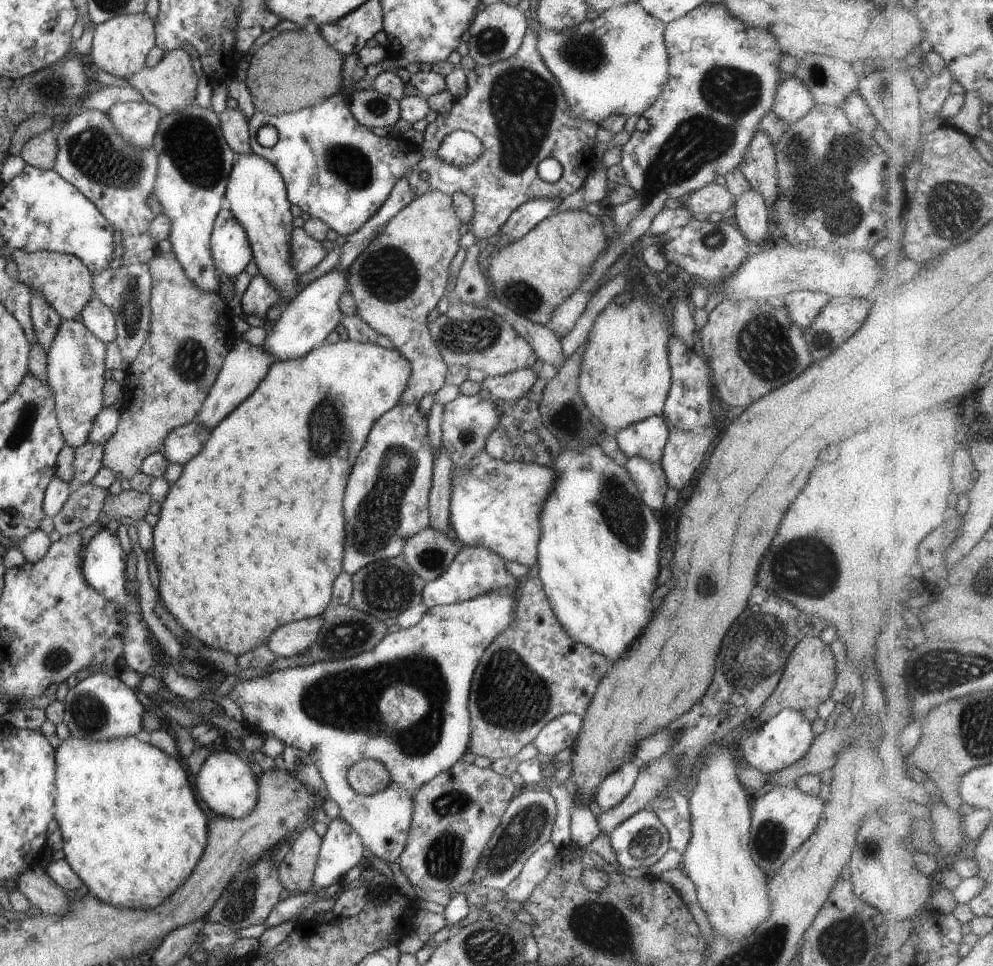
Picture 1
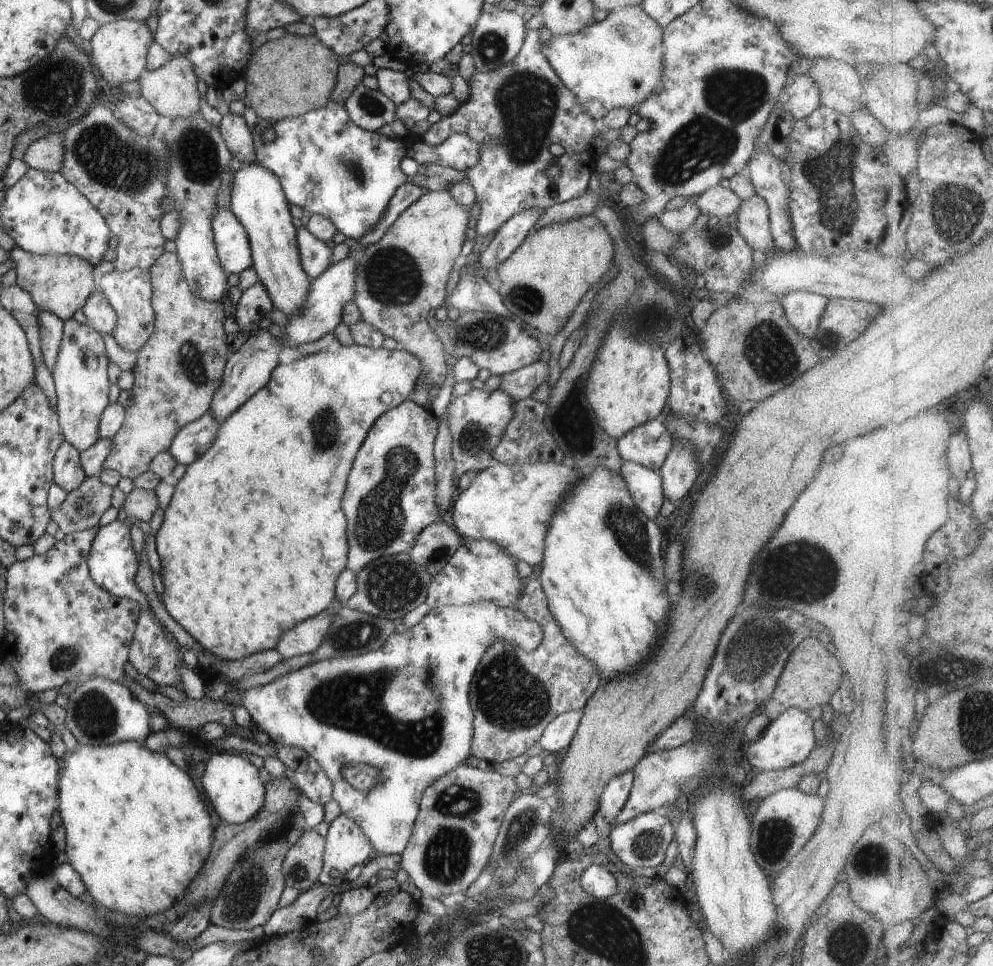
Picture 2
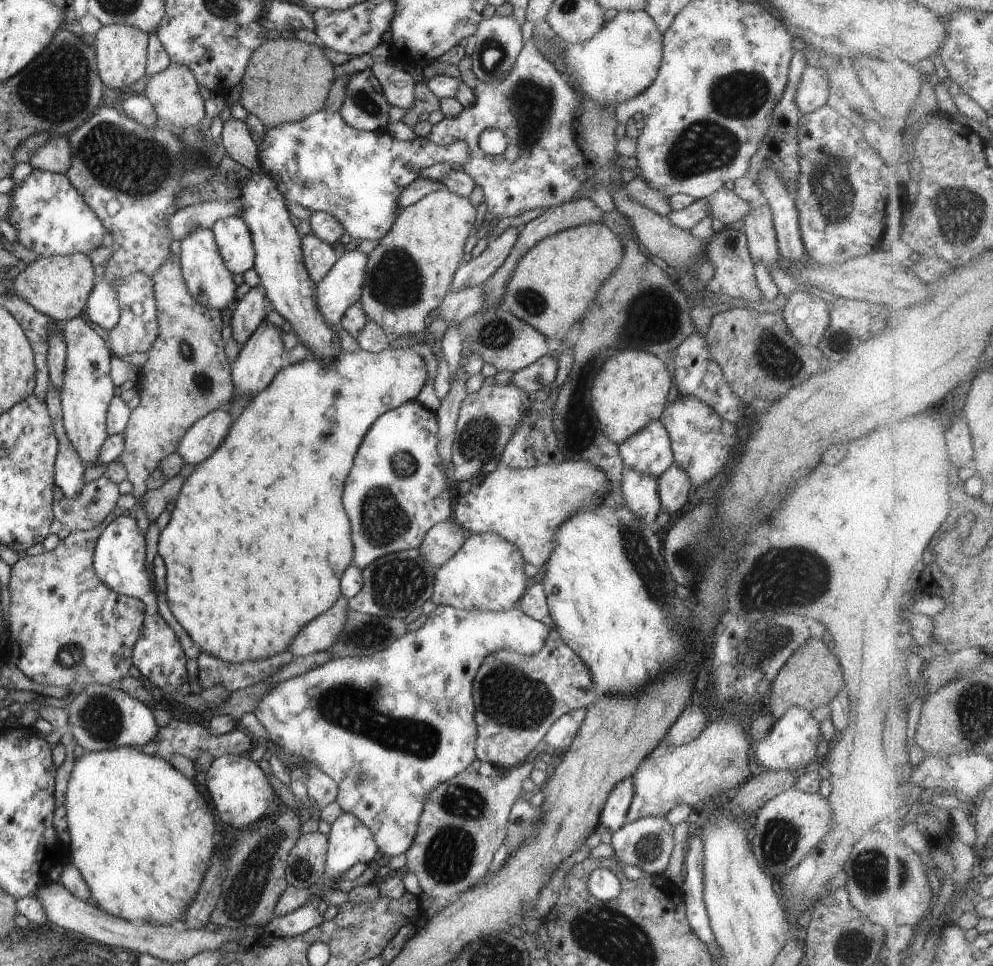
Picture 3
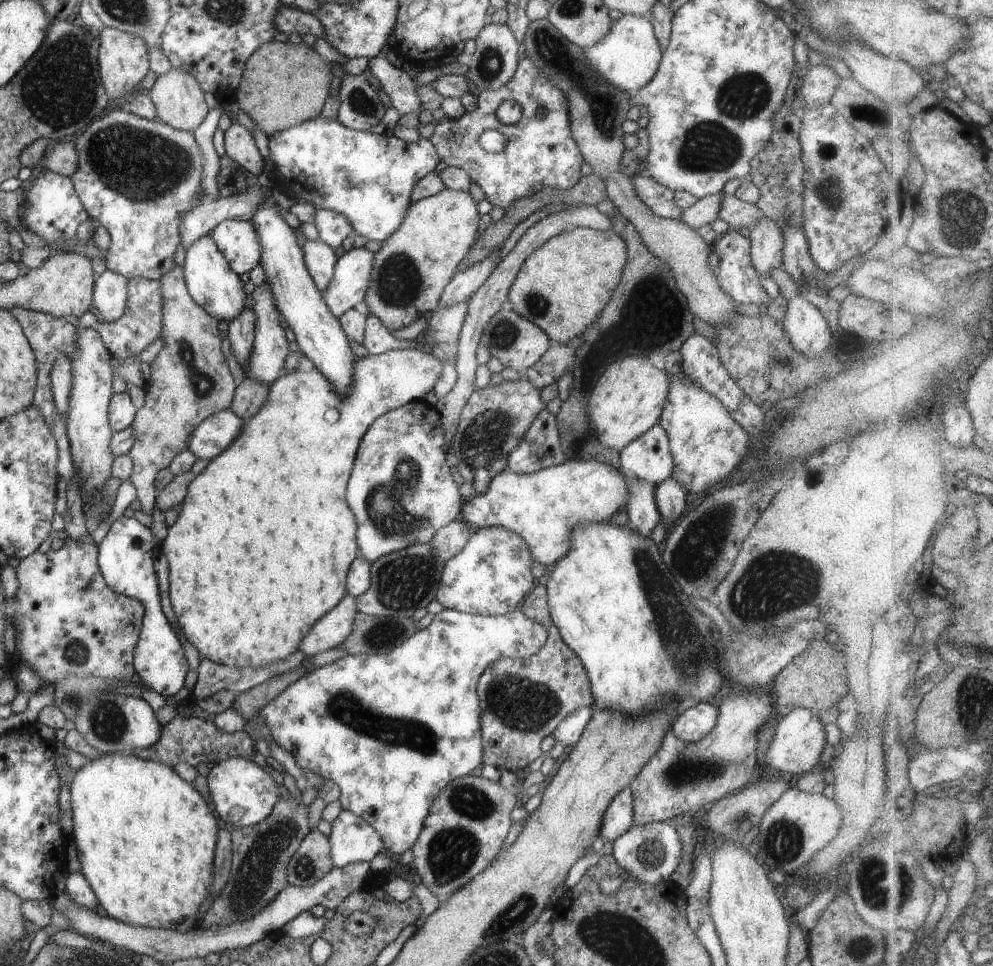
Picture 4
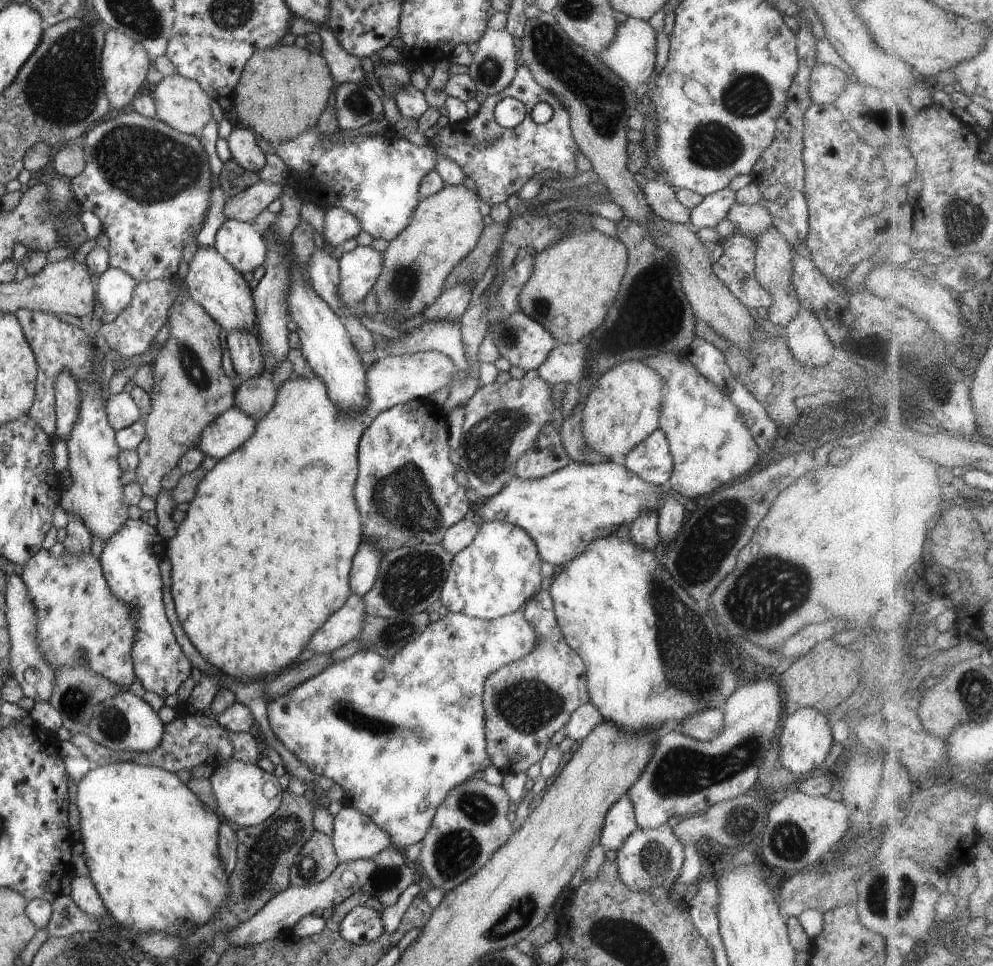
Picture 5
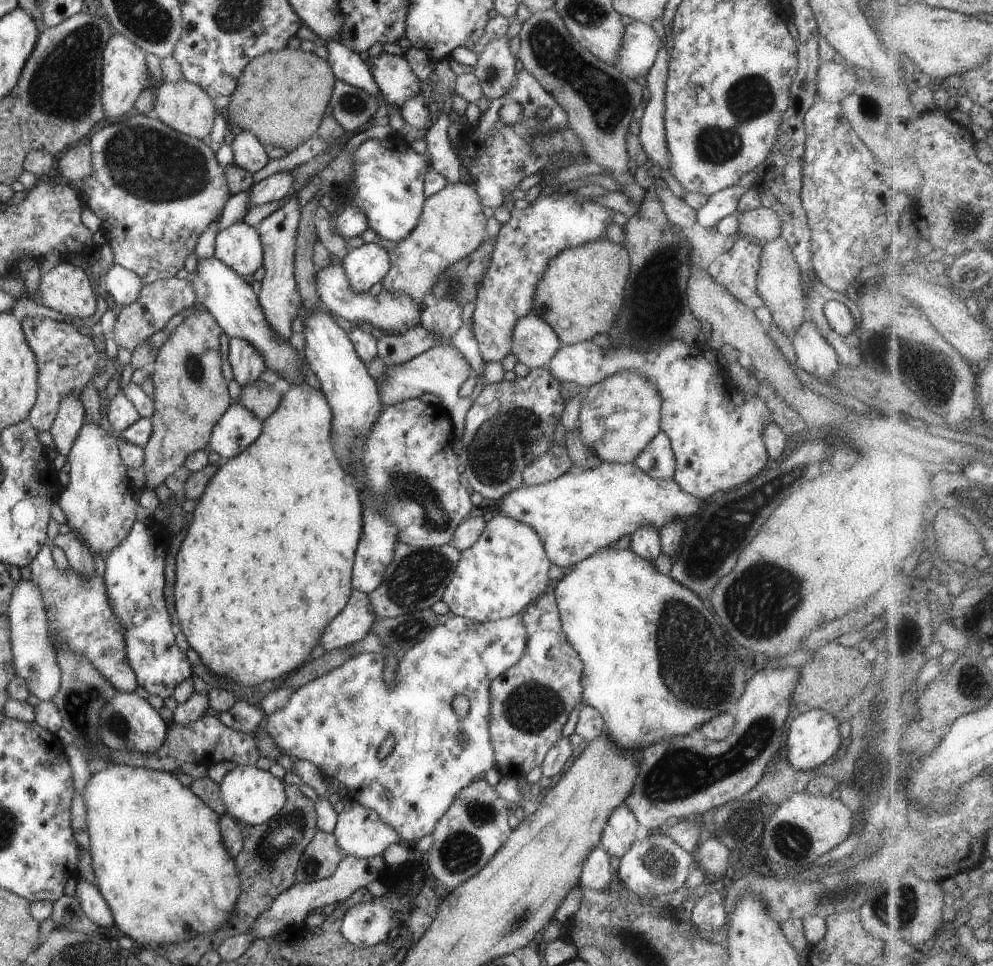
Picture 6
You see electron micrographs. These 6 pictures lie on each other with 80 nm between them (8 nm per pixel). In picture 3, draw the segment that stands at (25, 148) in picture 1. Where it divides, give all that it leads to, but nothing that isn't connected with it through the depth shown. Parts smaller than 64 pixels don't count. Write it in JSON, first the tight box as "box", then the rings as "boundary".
{"box":[29,136,71,173],"boundary":[[[55,136],[44,142],[29,159],[33,169],[52,173],[67,172],[71,160],[71,151],[66,137]]]}

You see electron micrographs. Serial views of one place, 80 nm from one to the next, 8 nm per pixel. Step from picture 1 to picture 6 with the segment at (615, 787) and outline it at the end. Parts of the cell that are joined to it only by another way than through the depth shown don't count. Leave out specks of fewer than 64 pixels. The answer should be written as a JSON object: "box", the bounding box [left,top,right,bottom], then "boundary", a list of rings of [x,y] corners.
{"box":[600,803,641,856],"boundary":[[[621,803],[609,815],[600,836],[600,847],[609,856],[623,856],[623,853],[636,840],[641,830],[635,817],[626,805]]]}

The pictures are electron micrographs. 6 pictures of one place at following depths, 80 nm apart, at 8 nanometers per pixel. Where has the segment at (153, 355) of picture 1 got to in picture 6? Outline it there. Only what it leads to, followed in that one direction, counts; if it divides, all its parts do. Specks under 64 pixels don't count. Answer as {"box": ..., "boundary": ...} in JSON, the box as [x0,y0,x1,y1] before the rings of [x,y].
{"box":[142,309,231,490],"boundary":[[[196,309],[175,327],[158,348],[149,369],[154,388],[151,436],[142,446],[146,481],[142,489],[155,490],[189,454],[207,451],[210,432],[231,404],[227,382],[219,369],[219,334],[222,330],[205,310]]]}

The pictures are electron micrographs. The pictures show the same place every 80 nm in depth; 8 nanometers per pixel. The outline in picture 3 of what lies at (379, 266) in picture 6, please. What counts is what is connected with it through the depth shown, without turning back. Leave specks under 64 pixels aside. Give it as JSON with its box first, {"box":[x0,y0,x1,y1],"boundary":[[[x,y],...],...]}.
{"box":[315,251,365,324],"boundary":[[[345,251],[315,284],[316,305],[327,324],[340,322],[345,309],[359,300],[365,263],[365,253]]]}

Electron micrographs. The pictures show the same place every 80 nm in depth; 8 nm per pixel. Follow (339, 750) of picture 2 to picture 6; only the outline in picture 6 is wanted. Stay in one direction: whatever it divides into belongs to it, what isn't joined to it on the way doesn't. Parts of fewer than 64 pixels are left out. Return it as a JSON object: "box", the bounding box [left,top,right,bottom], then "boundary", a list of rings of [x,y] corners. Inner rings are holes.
{"box":[262,613,529,845],"boundary":[[[519,613],[509,618],[485,621],[484,623],[467,620],[455,615],[453,618],[448,618],[444,624],[435,625],[435,628],[433,628],[430,634],[420,643],[403,651],[403,657],[398,661],[397,671],[395,672],[395,678],[391,686],[387,686],[381,677],[384,656],[378,653],[358,653],[349,657],[340,667],[335,667],[324,675],[314,678],[311,682],[297,687],[282,710],[277,710],[265,716],[262,727],[271,738],[273,738],[275,744],[283,753],[287,754],[287,756],[293,760],[307,760],[307,762],[313,763],[319,769],[323,777],[327,779],[336,778],[339,783],[345,784],[347,788],[346,799],[353,800],[365,808],[374,810],[385,824],[391,825],[395,829],[395,832],[398,832],[398,835],[401,837],[401,842],[411,845],[415,844],[422,836],[432,832],[439,817],[447,810],[447,807],[451,804],[455,795],[462,788],[465,788],[465,786],[467,786],[475,776],[479,776],[481,772],[495,768],[493,747],[491,746],[488,733],[490,713],[489,683],[519,660],[519,657],[523,654],[528,635],[529,629],[522,622],[522,617]],[[457,694],[459,694],[459,696],[465,696],[470,702],[468,712],[462,718],[458,718],[451,709],[451,700],[453,700]],[[390,733],[394,738],[393,750],[385,756],[385,758],[377,758],[377,748],[379,748],[379,744],[381,744]]]}

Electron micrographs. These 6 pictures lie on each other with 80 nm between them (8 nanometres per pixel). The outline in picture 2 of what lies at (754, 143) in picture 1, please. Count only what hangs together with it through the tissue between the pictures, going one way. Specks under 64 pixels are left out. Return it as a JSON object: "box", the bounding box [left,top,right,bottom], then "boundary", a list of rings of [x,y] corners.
{"box":[745,149,797,252],"boundary":[[[755,149],[748,160],[745,173],[768,208],[768,225],[774,246],[789,252],[797,249],[793,238],[788,198],[790,188],[779,177],[779,161],[764,150]]]}

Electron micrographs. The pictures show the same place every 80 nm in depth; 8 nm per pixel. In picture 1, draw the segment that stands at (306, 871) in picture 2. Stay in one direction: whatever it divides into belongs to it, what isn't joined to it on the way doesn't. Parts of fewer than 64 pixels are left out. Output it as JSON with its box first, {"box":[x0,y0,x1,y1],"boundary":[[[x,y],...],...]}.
{"box":[276,827,322,895],"boundary":[[[312,827],[298,832],[297,838],[276,868],[282,888],[287,889],[291,895],[313,888],[312,874],[321,841],[322,837]]]}

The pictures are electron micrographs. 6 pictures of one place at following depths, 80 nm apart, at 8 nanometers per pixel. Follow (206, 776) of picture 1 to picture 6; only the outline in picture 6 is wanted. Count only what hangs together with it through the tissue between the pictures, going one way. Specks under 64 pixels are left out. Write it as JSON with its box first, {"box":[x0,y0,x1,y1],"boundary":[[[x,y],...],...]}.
{"box":[218,765,286,825],"boundary":[[[237,765],[225,774],[218,789],[225,808],[224,812],[230,814],[242,825],[260,825],[268,821],[281,810],[286,794],[282,779],[277,779],[269,773],[249,765]]]}

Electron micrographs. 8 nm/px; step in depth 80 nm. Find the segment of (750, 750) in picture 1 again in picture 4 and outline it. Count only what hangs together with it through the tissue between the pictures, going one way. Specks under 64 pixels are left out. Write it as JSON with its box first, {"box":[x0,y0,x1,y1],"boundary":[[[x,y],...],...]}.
{"box":[765,707,826,775],"boundary":[[[797,707],[778,720],[772,740],[765,752],[765,762],[781,775],[809,773],[820,768],[820,754],[826,743],[824,724],[817,714],[805,707]]]}

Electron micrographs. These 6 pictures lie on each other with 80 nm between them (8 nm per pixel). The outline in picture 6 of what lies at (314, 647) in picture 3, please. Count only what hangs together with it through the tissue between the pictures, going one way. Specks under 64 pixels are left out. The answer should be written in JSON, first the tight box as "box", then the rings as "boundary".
{"box":[318,590,377,652],"boundary":[[[352,590],[341,612],[334,616],[323,629],[318,640],[318,652],[343,648],[361,640],[377,620],[368,596]]]}

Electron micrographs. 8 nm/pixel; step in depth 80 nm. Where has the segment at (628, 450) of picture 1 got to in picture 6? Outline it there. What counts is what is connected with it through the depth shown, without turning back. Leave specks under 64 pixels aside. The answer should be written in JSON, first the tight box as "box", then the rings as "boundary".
{"box":[631,431,675,479],"boundary":[[[661,431],[655,434],[631,464],[652,479],[672,478],[675,459],[667,435]]]}

